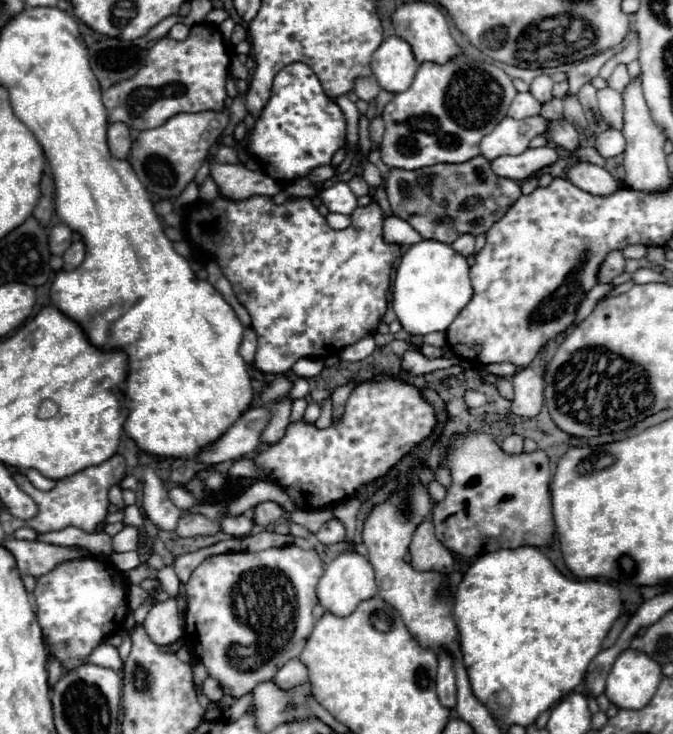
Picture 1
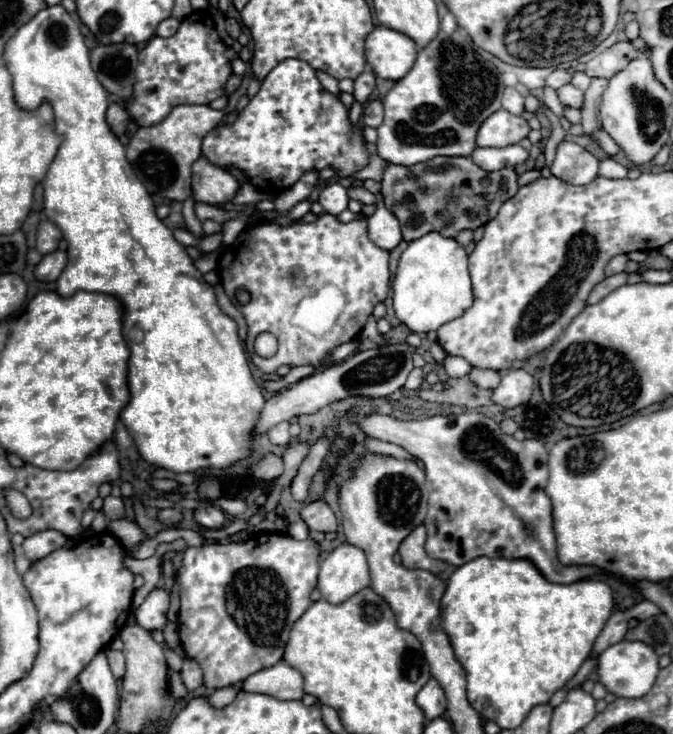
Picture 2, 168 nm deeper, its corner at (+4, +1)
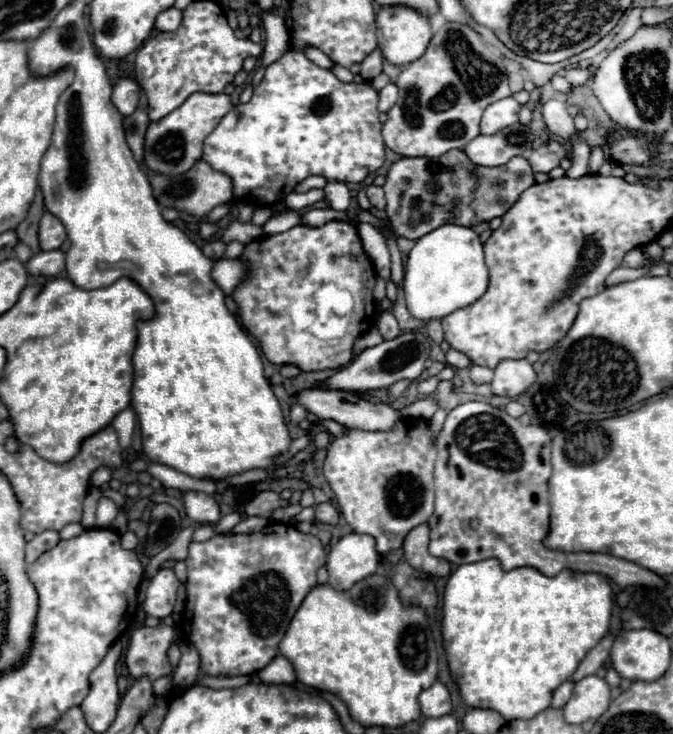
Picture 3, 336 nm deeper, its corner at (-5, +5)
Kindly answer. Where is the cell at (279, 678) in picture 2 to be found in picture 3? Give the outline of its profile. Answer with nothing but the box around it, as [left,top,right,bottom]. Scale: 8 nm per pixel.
[258,654,296,684]

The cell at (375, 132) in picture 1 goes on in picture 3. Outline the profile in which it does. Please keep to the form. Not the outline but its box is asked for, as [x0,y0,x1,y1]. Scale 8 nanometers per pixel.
[378,82,398,112]

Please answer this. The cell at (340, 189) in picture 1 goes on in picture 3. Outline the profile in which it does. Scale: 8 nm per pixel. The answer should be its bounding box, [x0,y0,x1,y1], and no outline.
[324,182,350,210]

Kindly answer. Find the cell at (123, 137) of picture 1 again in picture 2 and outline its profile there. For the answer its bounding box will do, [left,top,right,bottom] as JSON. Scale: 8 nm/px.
[107,104,129,136]

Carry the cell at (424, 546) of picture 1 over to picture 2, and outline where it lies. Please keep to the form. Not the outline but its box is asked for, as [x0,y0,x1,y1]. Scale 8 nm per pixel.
[399,524,445,574]

